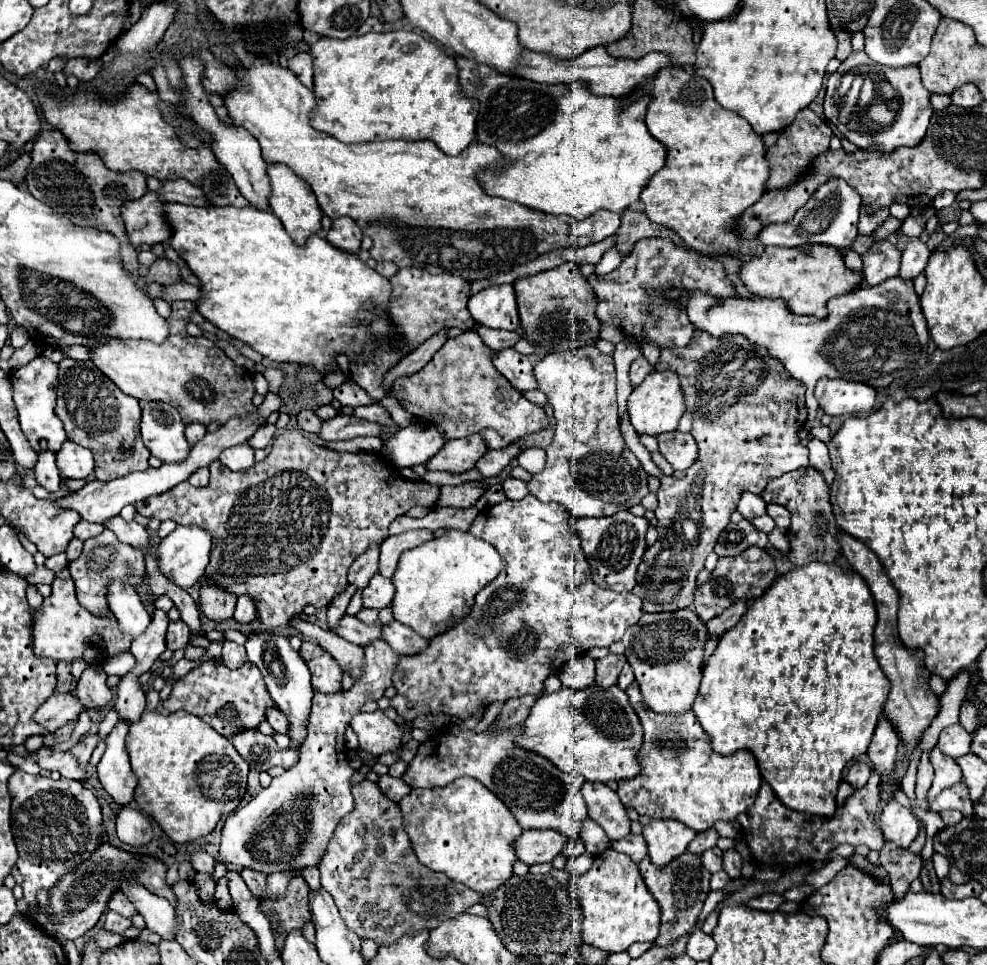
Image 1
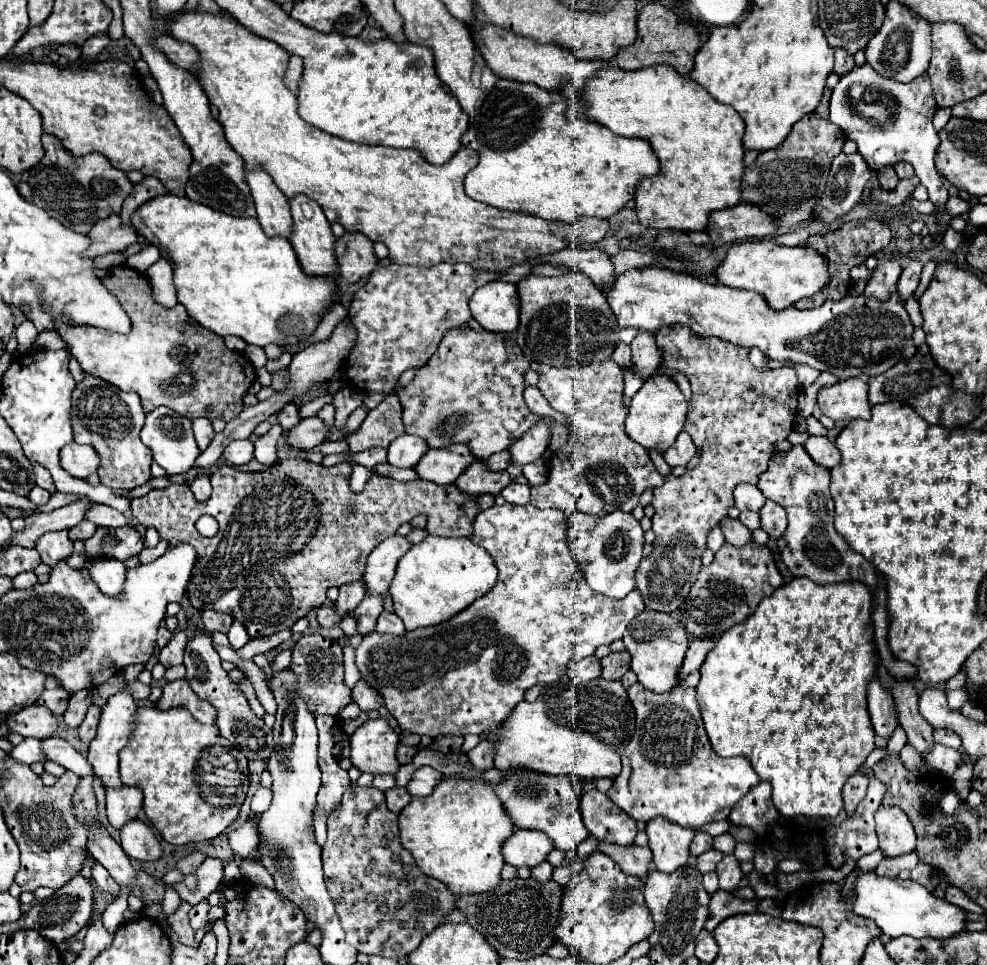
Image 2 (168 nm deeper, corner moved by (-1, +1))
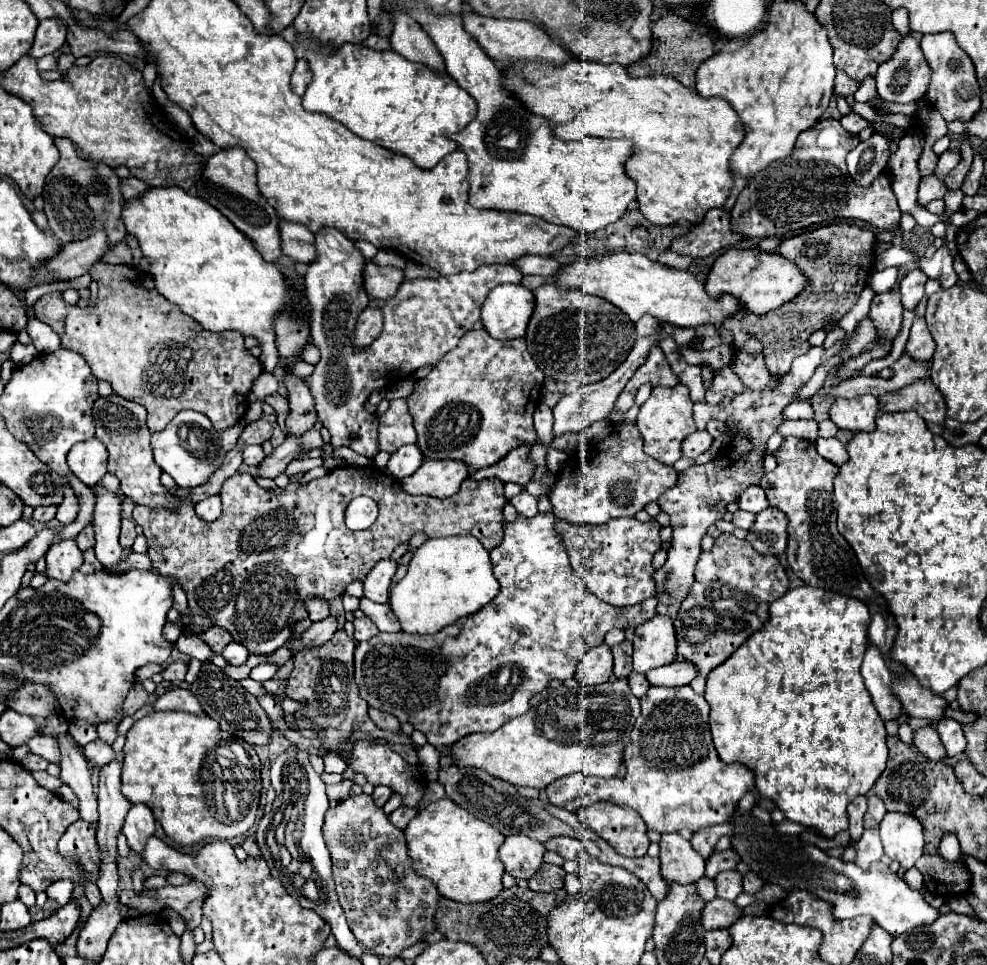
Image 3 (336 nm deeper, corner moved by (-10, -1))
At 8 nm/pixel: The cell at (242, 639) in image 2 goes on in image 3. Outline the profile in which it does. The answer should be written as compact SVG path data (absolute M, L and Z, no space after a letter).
M230 643L226 645L226 649L222 651L222 657L226 659L228 665L244 665L248 659L248 649L244 649L244 645L240 643Z

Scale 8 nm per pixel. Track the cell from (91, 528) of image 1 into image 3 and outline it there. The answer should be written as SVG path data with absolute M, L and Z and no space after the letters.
M86 525L86 527L78 533L76 543L78 543L78 547L80 547L82 551L94 547L94 529L92 529L92 525Z

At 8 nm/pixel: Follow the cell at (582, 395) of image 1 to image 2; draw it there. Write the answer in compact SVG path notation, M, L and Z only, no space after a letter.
M605 359L599 363L587 363L583 367L541 367L537 387L549 401L549 405L567 415L571 421L573 435L569 437L567 445L553 453L549 461L549 475L547 481L531 487L531 503L539 509L561 509L565 515L575 511L593 513L593 515L607 515L613 511L633 511L639 505L639 497L647 487L663 485L663 477L657 473L649 453L645 447L635 443L625 433L625 417L627 409L623 407L623 373L621 367L613 359Z

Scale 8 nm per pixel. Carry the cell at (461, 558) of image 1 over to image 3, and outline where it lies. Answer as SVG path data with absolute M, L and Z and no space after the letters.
M456 535L444 539L428 539L418 547L408 563L404 579L390 589L390 609L398 617L406 633L436 633L460 617L480 611L500 591L500 583L492 573L488 551L472 535Z

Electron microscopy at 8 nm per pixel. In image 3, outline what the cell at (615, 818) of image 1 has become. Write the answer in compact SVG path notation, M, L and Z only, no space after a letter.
M596 803L578 811L580 823L610 843L624 857L642 857L648 851L650 839L646 825L636 817L634 809L616 807L612 803Z

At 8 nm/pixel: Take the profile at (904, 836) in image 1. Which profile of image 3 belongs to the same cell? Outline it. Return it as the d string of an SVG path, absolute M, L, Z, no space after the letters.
M886 813L880 821L880 839L884 853L898 861L902 869L914 867L922 857L924 829L914 815L908 813Z

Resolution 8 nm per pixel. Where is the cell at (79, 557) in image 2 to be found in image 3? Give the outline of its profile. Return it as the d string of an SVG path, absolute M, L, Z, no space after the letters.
M94 549L84 551L84 563L82 563L80 571L82 571L82 573L96 573L96 571L100 571L100 569L102 569L102 565L100 565L100 561L96 559Z

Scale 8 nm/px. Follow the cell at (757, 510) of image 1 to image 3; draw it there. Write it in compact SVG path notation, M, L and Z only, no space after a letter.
M750 485L748 489L744 489L740 493L738 507L744 509L744 511L750 511L750 513L760 513L762 509L766 509L768 507L768 499L766 499L764 489L760 485Z

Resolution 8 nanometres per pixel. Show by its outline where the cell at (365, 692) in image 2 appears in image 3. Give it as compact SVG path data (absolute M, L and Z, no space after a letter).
M368 709L368 715L380 729L390 731L390 733L402 733L400 731L400 721L396 717L392 717L390 713L382 713L378 709Z

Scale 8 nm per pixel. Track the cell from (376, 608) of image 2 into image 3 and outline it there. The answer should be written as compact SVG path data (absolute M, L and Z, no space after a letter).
M368 617L354 619L354 639L356 641L368 641L368 639L376 637L378 633L380 633L378 627Z

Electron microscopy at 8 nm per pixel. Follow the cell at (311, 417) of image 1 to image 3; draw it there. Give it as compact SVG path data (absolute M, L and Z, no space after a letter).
M272 393L272 395L268 395L268 397L266 397L266 403L274 407L276 417L278 417L278 423L280 423L280 427L286 431L284 421L286 421L286 415L288 415L288 399L286 399L286 397L282 397L280 393Z

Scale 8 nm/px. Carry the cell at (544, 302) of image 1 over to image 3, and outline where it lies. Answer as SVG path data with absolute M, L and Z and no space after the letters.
M542 285L534 295L536 309L528 323L526 343L532 359L546 377L564 383L596 383L616 371L624 357L628 357L638 335L634 323L628 321L616 305L580 289L560 291L556 285Z

